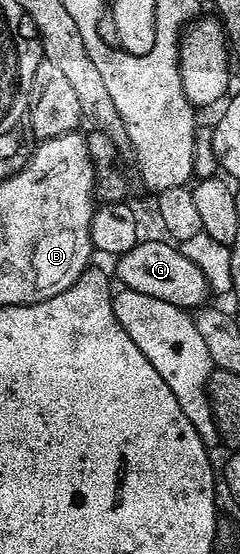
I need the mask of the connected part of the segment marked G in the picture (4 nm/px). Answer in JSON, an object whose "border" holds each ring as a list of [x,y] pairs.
{"border":[[[145,240],[130,251],[123,252],[117,259],[117,281],[119,278],[127,290],[144,292],[144,296],[156,296],[156,300],[168,300],[168,304],[183,308],[201,307],[207,301],[206,294],[208,295],[204,272],[200,272],[200,268],[196,268],[196,264],[192,264],[192,260],[188,260],[188,256],[184,256],[177,245],[166,242]]]}

